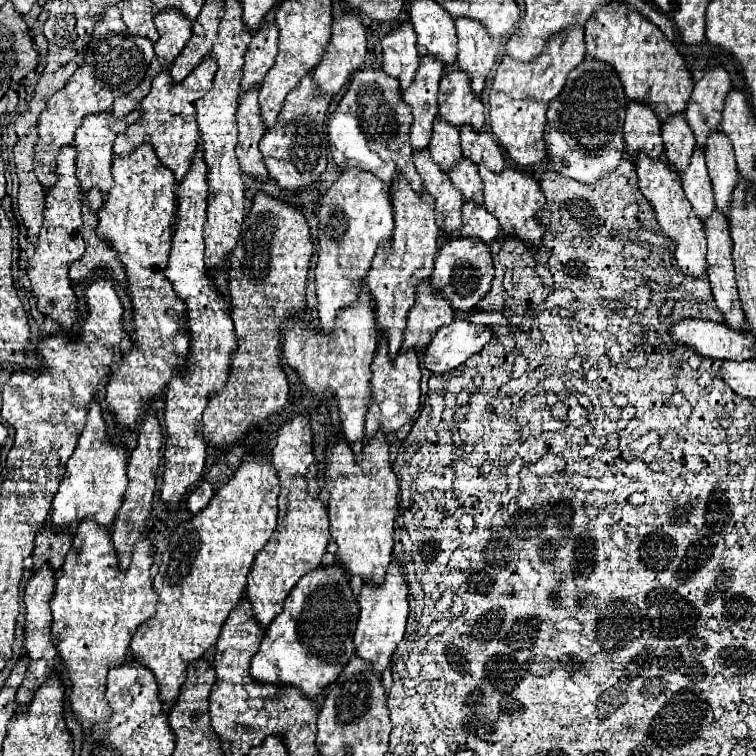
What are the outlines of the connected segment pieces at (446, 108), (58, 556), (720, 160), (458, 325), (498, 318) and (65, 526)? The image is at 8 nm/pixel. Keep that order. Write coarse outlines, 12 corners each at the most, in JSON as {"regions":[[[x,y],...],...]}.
{"regions":[[[468,75],[442,77],[436,117],[454,127],[484,127],[484,105]],[[48,525],[36,535],[32,573],[44,565],[62,567],[70,535],[52,535]],[[722,131],[708,139],[716,209],[728,217],[738,171]],[[456,319],[440,327],[424,359],[446,373],[482,351],[492,327]],[[496,311],[472,313],[474,323],[506,325],[506,317]],[[92,403],[52,499],[52,529],[110,529],[126,451]]]}

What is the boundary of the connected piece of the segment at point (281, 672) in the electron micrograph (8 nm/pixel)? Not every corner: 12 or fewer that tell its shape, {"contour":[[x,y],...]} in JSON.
{"contour":[[340,567],[284,601],[250,677],[316,699],[354,655]]}

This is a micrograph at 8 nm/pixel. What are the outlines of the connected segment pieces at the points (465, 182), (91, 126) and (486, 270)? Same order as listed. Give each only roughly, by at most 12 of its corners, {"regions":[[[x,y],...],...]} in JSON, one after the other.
{"regions":[[[460,163],[448,177],[466,201],[482,205],[482,179],[474,163]],[[84,117],[76,131],[80,195],[112,187],[112,145],[140,119]],[[448,239],[432,289],[454,311],[490,291],[494,265],[480,239]]]}

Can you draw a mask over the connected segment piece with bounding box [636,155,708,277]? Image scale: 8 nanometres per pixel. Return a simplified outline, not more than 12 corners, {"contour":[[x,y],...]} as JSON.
{"contour":[[638,155],[640,191],[674,243],[678,267],[708,273],[704,227],[680,177]]}

